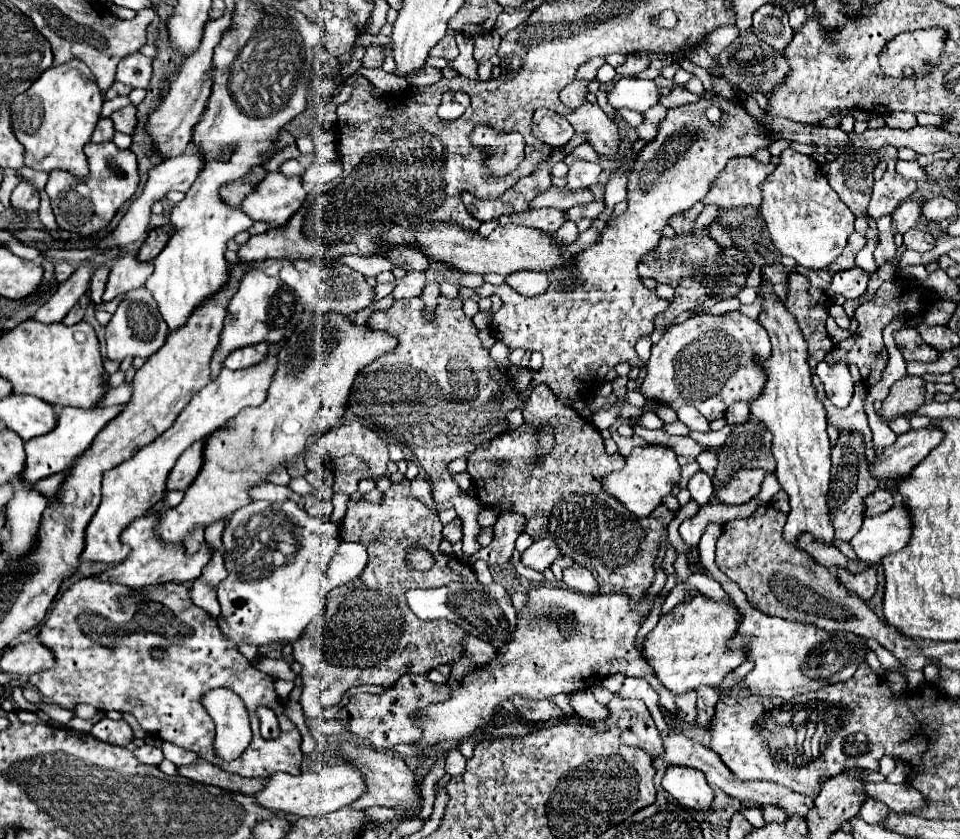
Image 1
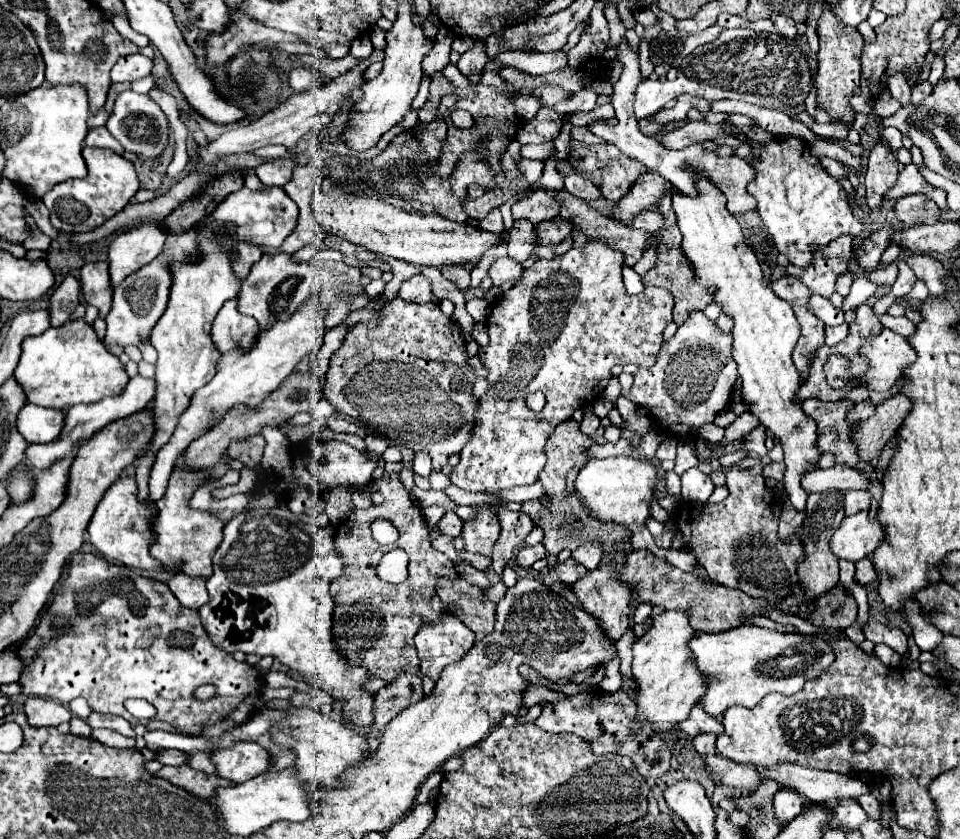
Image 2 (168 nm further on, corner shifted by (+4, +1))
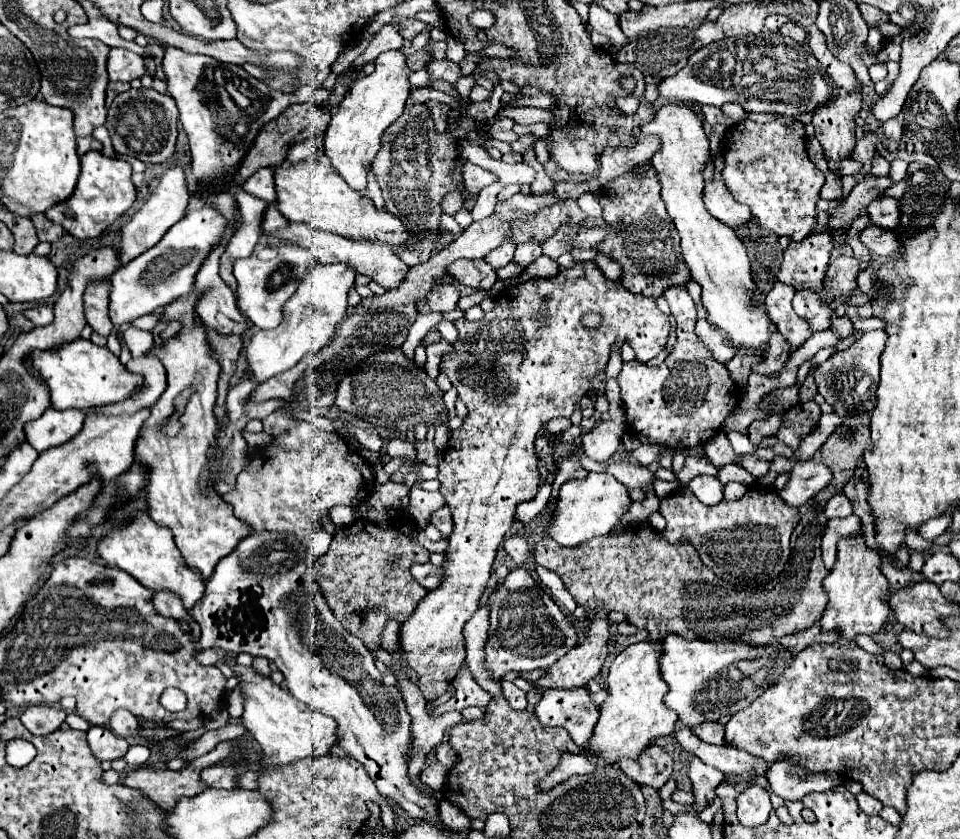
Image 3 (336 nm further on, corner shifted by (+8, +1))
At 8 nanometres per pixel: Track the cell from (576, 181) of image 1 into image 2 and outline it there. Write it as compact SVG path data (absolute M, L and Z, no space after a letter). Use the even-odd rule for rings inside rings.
M569 174L565 178L565 190L577 198L583 198L583 200L595 200L601 196L601 192L597 190L597 186L587 180L587 178L581 178L579 174Z

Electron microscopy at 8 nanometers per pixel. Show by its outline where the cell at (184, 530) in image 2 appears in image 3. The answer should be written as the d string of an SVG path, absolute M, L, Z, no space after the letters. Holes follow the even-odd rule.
M193 292L189 298L179 298L165 308L163 320L179 320L183 324L181 334L175 340L163 344L163 348L153 346L149 354L155 354L165 370L167 370L167 390L151 408L151 416L145 422L143 436L137 442L135 458L141 460L149 468L149 486L147 486L147 502L149 516L159 524L173 532L175 544L183 556L183 560L197 568L205 578L211 578L217 562L229 556L241 538L251 534L249 526L243 520L237 520L233 508L221 500L221 496L209 490L207 496L201 494L197 484L197 476L201 474L203 464L207 462L207 450L217 434L217 418L213 416L213 404L217 400L217 360L213 360L205 330L195 324L195 304L199 300L199 292ZM193 386L197 392L191 396L185 414L181 416L183 428L175 438L169 438L161 432L161 422L165 422L173 412L175 396Z

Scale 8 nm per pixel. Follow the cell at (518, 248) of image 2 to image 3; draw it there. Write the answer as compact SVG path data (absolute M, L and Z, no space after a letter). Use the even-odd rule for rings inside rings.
M503 242L497 250L493 250L491 254L487 254L485 260L493 268L501 268L501 266L507 266L513 260L513 252L515 252L515 244L513 242Z

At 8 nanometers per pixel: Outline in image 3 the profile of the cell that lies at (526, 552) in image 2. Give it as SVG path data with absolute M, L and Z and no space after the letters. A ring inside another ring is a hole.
M517 534L507 536L503 548L513 558L515 564L523 564L529 558L529 544L527 544L527 540L523 536L517 536Z

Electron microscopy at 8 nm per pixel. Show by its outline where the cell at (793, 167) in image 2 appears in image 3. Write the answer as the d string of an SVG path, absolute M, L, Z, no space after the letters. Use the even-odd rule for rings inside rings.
M781 116L765 124L745 120L731 126L725 132L721 178L733 198L751 208L763 230L803 240L817 226L815 202L825 184L825 174L807 156L807 134L799 118Z

